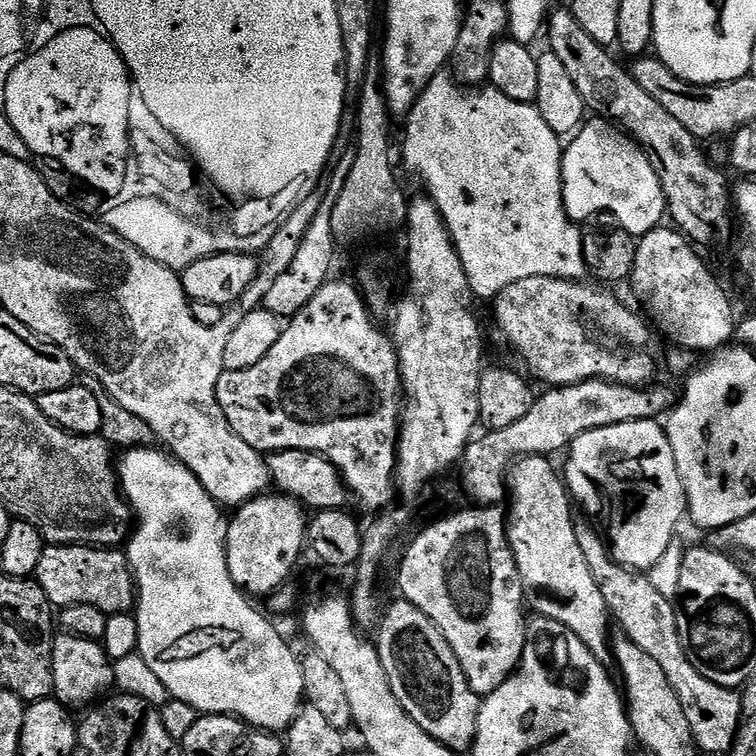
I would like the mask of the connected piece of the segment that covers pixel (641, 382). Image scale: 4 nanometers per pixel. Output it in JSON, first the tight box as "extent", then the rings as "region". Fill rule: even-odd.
{"extent":[496,276,656,388],"region":[[[549,276],[522,278],[522,282],[514,282],[496,295],[496,328],[501,338],[524,359],[527,371],[545,380],[545,385],[561,388],[587,380],[609,380],[631,388],[651,385],[656,364],[650,353],[615,352],[588,329],[588,324],[597,324],[628,348],[644,348],[648,344],[647,326],[622,301],[615,300],[608,293],[611,291],[595,287],[591,288],[588,282]]]}

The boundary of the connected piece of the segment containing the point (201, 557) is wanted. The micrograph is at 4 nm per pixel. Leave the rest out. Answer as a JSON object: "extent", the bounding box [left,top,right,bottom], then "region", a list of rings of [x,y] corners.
{"extent":[118,446,304,733],"region":[[[156,446],[129,447],[123,454],[125,456],[121,460],[119,457],[118,460],[118,487],[129,509],[134,510],[134,527],[126,541],[126,557],[136,581],[134,615],[138,628],[136,646],[139,656],[144,659],[146,666],[150,666],[150,670],[154,670],[154,674],[158,674],[162,686],[166,686],[171,699],[190,702],[190,706],[194,706],[197,713],[235,716],[243,720],[245,724],[251,724],[254,728],[263,728],[265,732],[283,733],[291,726],[292,719],[300,711],[304,700],[304,683],[302,682],[300,661],[297,653],[293,652],[291,643],[280,637],[279,630],[267,620],[269,617],[263,611],[260,613],[252,605],[255,603],[240,591],[234,578],[230,578],[226,550],[224,549],[224,540],[228,537],[228,525],[226,516],[220,513],[223,512],[221,505],[217,504],[212,495],[201,486],[200,479],[180,460],[169,455],[167,451]]]}

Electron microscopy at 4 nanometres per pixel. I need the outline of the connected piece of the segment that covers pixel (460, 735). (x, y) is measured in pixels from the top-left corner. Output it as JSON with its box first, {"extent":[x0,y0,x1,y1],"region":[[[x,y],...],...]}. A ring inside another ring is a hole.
{"extent":[374,598,482,754],"region":[[[396,598],[389,608],[387,605],[383,609],[378,631],[380,633],[374,636],[376,652],[380,655],[382,670],[386,670],[390,690],[394,690],[394,698],[398,698],[402,710],[406,710],[406,714],[410,714],[410,718],[414,718],[414,722],[418,722],[418,726],[422,726],[422,730],[430,734],[430,738],[442,742],[442,746],[457,754],[467,753],[476,742],[476,723],[482,698],[474,694],[474,690],[470,690],[468,679],[454,650],[450,650],[450,642],[442,638],[438,626],[434,626],[434,622],[430,622],[430,618],[422,614],[422,610],[403,598]]]}

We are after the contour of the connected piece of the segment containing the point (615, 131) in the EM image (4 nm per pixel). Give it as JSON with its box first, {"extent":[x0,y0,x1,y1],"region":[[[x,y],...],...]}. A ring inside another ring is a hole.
{"extent":[560,119,666,238],"region":[[[589,119],[567,141],[560,165],[564,209],[573,222],[609,212],[620,223],[617,225],[633,238],[661,227],[663,220],[660,219],[665,219],[666,205],[658,174],[654,174],[654,166],[650,166],[644,149],[613,121]]]}

